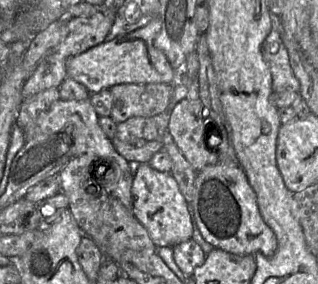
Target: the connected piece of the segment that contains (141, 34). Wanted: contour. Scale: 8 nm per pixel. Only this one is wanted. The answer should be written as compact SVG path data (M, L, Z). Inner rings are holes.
M158 16L145 26L130 33L119 35L111 40L89 48L66 61L67 77L83 84L93 94L121 83L171 83L176 81L176 70L171 66L167 56L154 45L162 28Z

